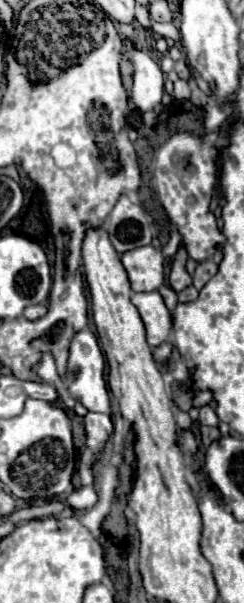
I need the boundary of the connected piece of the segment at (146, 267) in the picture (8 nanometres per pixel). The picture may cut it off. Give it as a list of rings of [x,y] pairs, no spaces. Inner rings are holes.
[[[154,246],[134,248],[132,252],[124,252],[120,256],[128,280],[134,292],[150,292],[162,286],[162,270],[164,270],[164,256]]]

